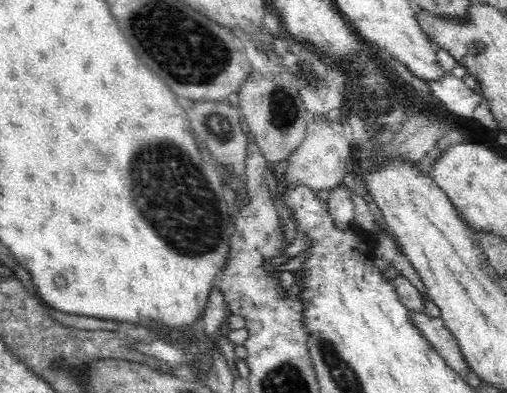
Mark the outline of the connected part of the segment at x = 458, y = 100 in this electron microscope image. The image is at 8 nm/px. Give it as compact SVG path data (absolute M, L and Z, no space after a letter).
M447 73L429 84L432 95L437 101L441 101L451 113L473 119L473 111L477 109L483 97L478 90L473 91L465 86L463 78Z

